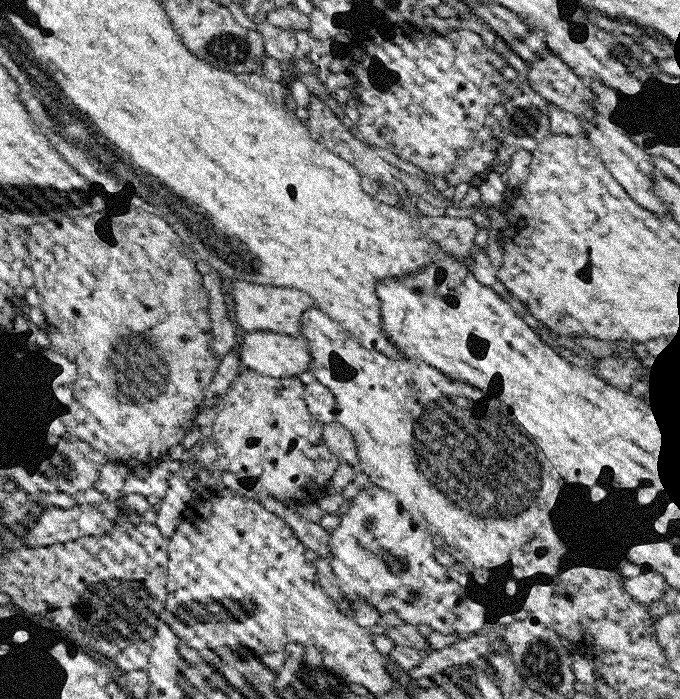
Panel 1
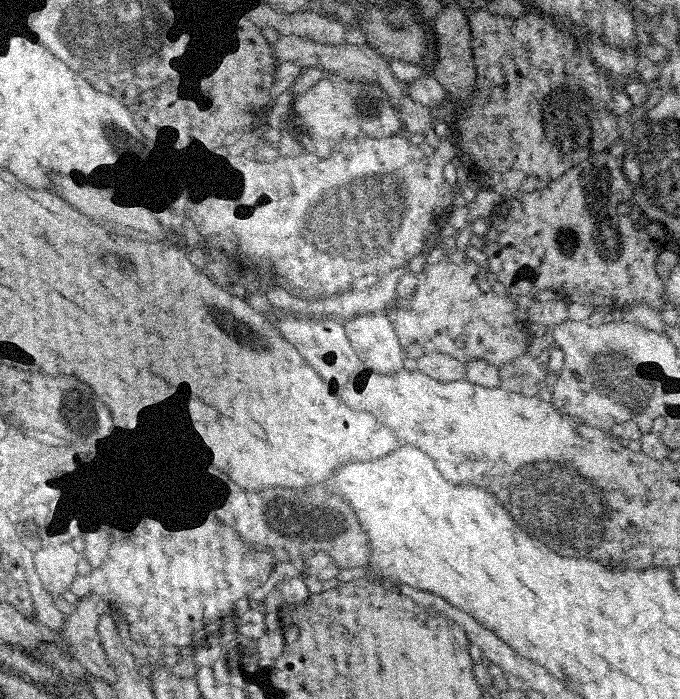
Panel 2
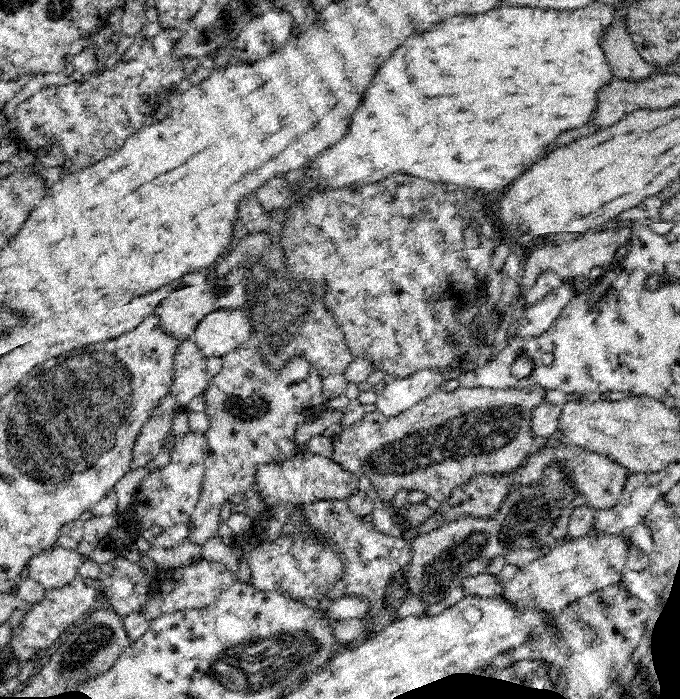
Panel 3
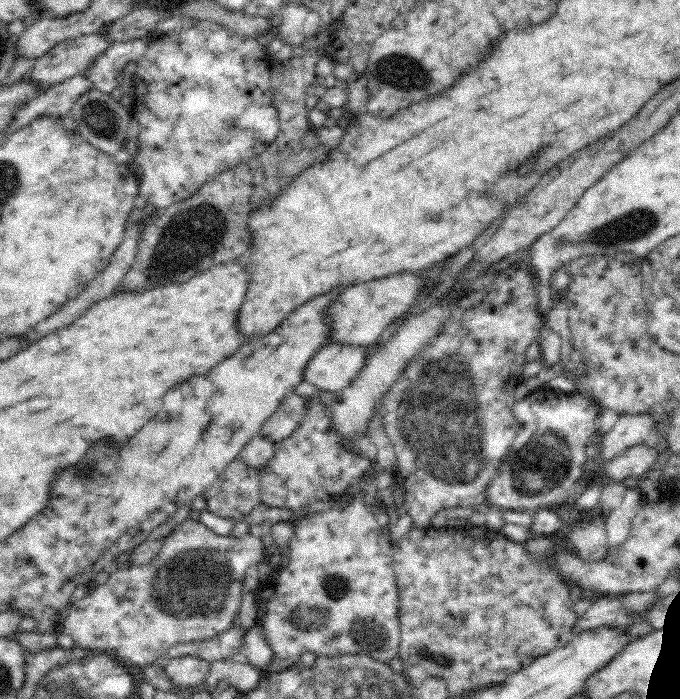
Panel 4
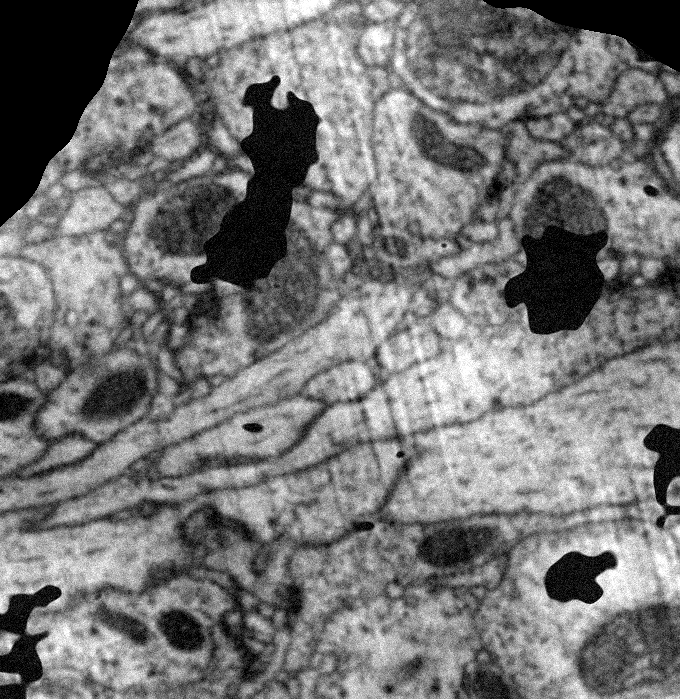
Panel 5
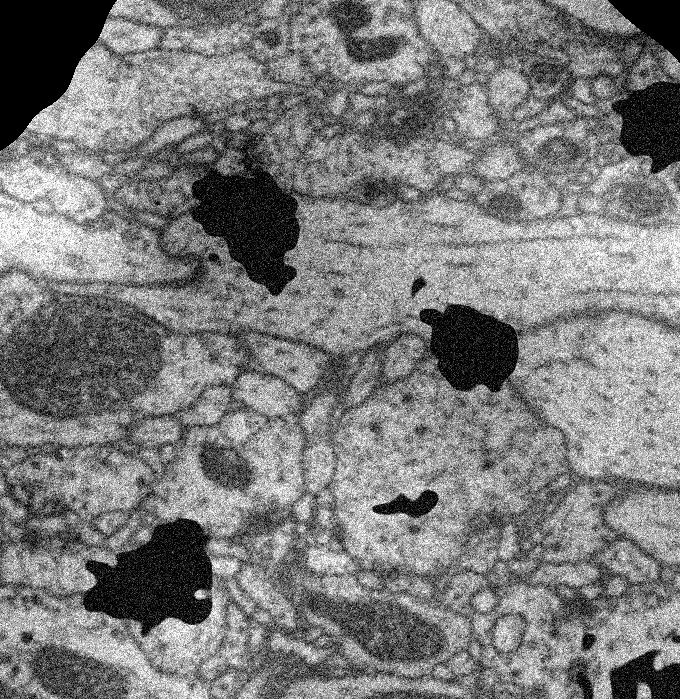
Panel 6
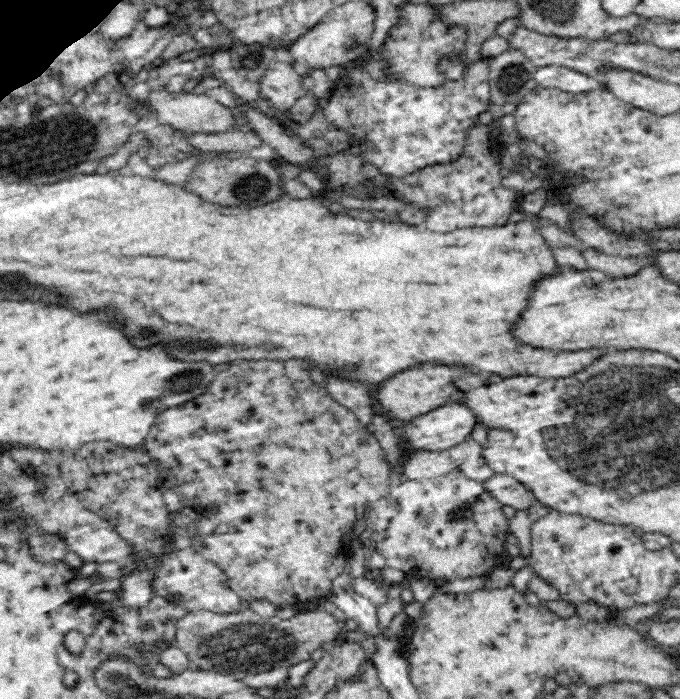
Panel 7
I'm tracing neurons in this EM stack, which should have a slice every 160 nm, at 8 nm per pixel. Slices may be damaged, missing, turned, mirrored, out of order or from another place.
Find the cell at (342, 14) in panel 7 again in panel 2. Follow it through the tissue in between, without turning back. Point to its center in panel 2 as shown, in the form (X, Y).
(57, 566)

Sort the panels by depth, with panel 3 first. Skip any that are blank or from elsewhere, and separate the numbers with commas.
3, 6, 7, 1, 2, 4, 5

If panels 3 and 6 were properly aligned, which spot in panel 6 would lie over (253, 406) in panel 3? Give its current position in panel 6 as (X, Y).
(225, 465)

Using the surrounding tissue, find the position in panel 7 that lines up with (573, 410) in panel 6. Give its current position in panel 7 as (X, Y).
(161, 381)

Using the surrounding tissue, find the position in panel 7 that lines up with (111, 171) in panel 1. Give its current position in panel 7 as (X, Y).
(189, 354)

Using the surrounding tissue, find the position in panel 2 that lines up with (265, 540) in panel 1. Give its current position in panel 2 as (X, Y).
(559, 283)

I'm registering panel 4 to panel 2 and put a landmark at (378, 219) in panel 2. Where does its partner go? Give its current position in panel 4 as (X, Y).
(427, 430)

